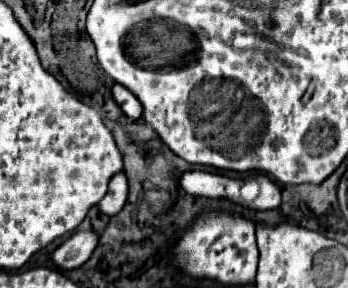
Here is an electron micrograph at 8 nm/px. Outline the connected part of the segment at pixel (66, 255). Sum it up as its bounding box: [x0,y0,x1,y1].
[53,229,99,269]

